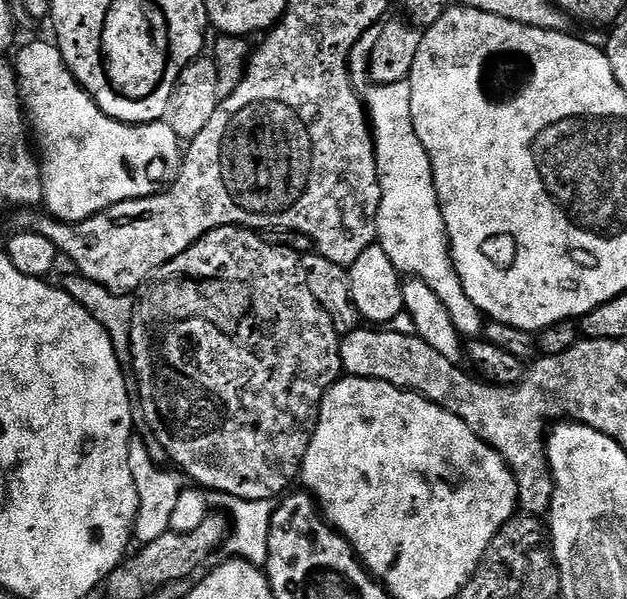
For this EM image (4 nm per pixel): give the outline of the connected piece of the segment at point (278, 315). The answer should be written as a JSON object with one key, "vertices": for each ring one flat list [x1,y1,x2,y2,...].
{"vertices":[[236,224,223,226,196,240,186,252,179,254,179,258,162,264,161,269,144,285,140,293,141,300,139,296,133,305,133,321,127,341,127,349,129,348,130,354,133,355,131,379,139,382,139,394,135,397,135,404,139,409,140,419,141,416,145,419,150,434,161,443,162,450,178,464,176,467,186,477,189,475,194,480,194,485,205,490,210,488,213,492,226,492,226,497,234,500,272,501,273,496,280,497,290,487,289,480,298,479,301,459,309,445,311,425,318,408,321,407,321,400,343,372,339,335,331,316,308,292,302,279,298,253,293,253,281,244,272,244,261,236,264,235,248,228,239,228]]}

